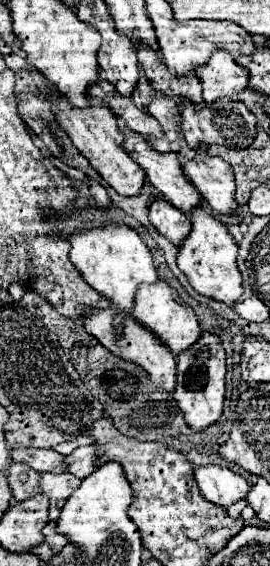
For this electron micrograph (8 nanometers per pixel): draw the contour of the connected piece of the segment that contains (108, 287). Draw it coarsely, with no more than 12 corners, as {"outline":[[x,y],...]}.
{"outline":[[127,226],[69,236],[81,278],[115,304],[115,332],[139,284],[157,282],[149,248]]}

